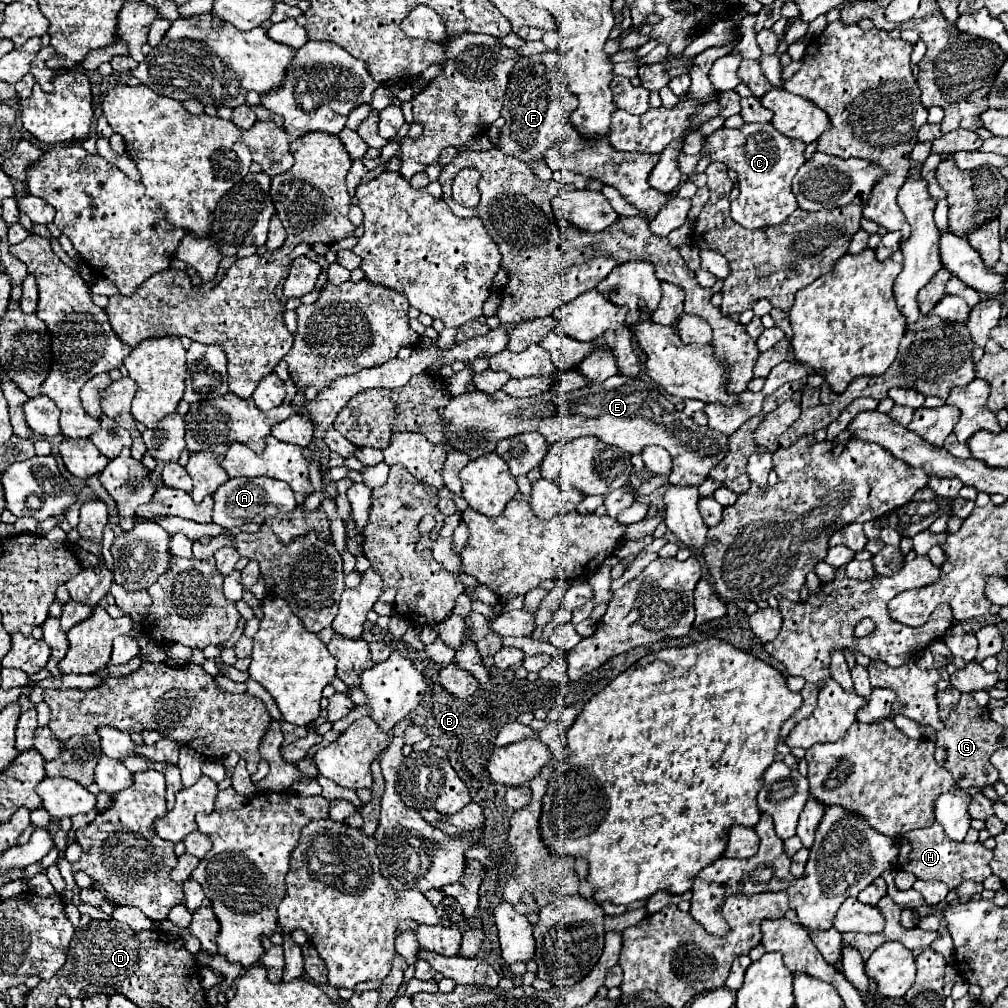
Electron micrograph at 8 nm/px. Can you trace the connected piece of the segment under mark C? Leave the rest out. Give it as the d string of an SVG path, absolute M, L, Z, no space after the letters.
M743 124L737 130L721 128L707 136L703 150L711 160L723 162L739 176L739 196L731 200L731 218L749 230L781 224L797 208L795 194L791 192L791 180L797 168L805 164L805 144L783 136L773 124Z

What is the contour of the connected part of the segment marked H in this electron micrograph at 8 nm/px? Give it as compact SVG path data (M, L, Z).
M933 824L923 830L911 830L899 838L899 860L897 868L915 874L919 880L941 880L949 886L949 890L957 888L965 880L983 882L991 876L989 862L993 852L987 850L981 842L967 844L967 842L953 842L943 832L941 824Z

